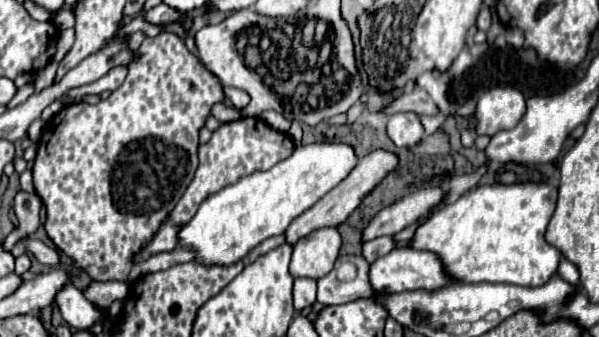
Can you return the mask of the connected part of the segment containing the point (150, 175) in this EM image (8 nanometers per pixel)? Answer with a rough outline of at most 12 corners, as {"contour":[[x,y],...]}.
{"contour":[[147,37],[47,121],[47,235],[127,282],[193,179],[219,79]]}

